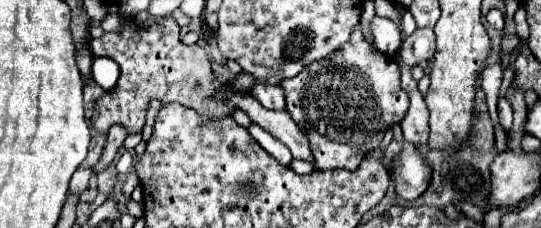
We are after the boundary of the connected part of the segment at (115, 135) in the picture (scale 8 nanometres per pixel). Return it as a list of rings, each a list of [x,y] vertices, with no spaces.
[[[122,125],[110,127],[110,131],[106,133],[106,141],[104,141],[104,145],[102,145],[102,157],[100,157],[100,161],[96,163],[96,167],[94,167],[94,173],[96,173],[96,175],[108,169],[108,165],[114,161],[114,157],[116,157],[116,153],[118,153],[118,149],[122,147],[124,139],[126,139],[126,129],[124,129]]]

